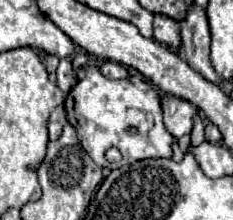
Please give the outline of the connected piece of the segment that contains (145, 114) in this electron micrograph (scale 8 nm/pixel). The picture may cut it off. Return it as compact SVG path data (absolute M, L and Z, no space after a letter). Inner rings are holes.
M87 66L85 78L71 88L65 110L83 150L95 164L115 170L145 158L171 158L173 136L163 126L161 102L157 102L157 98L155 88L139 72L133 72L125 80L109 80L101 74L99 66ZM111 146L117 146L123 154L123 160L117 164L105 160L105 150Z

